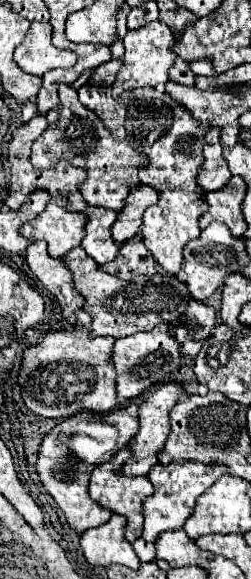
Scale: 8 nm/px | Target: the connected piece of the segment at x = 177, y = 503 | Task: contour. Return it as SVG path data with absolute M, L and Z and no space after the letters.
M170 462L170 464L156 464L148 480L154 486L154 494L144 500L144 534L142 538L146 542L154 542L162 532L166 530L180 530L184 520L194 510L196 498L206 492L222 474L226 474L226 468L208 468L200 462Z

